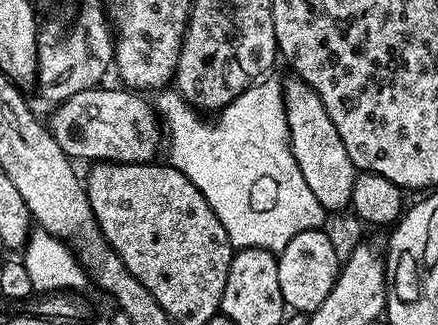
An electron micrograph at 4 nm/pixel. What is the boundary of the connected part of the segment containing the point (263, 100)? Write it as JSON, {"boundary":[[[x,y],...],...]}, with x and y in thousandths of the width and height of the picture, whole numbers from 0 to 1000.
{"boundary":[[[619,243],[575,258],[530,320],[511,326],[495,357],[500,382],[457,354],[404,277],[365,280],[349,329],[377,397],[377,480],[381,468],[388,514],[413,523],[459,585],[514,695],[530,766],[603,763],[635,782],[678,720],[735,705],[742,646],[687,548],[655,397],[646,258]]]}

